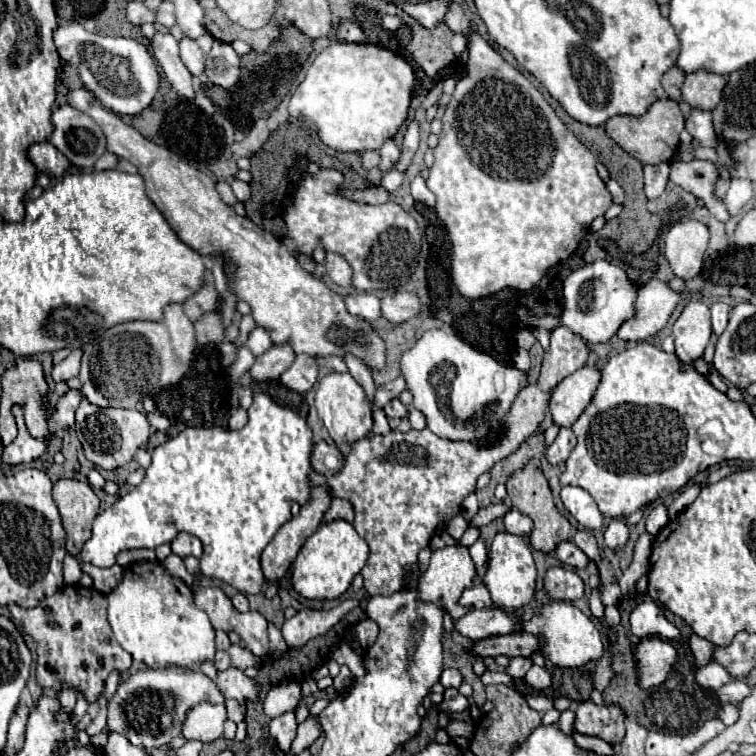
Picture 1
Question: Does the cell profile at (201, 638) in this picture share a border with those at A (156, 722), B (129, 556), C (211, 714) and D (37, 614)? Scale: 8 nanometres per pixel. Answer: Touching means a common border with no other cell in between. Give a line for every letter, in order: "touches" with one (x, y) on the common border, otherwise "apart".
A: touches (175, 666)
B: touches (139, 561)
C: apart
D: touches (113, 633)

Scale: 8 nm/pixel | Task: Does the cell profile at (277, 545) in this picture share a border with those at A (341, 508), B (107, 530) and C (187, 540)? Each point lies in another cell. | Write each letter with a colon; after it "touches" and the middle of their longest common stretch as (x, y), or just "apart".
A: touches (327, 509)
B: touches (266, 546)
C: apart

